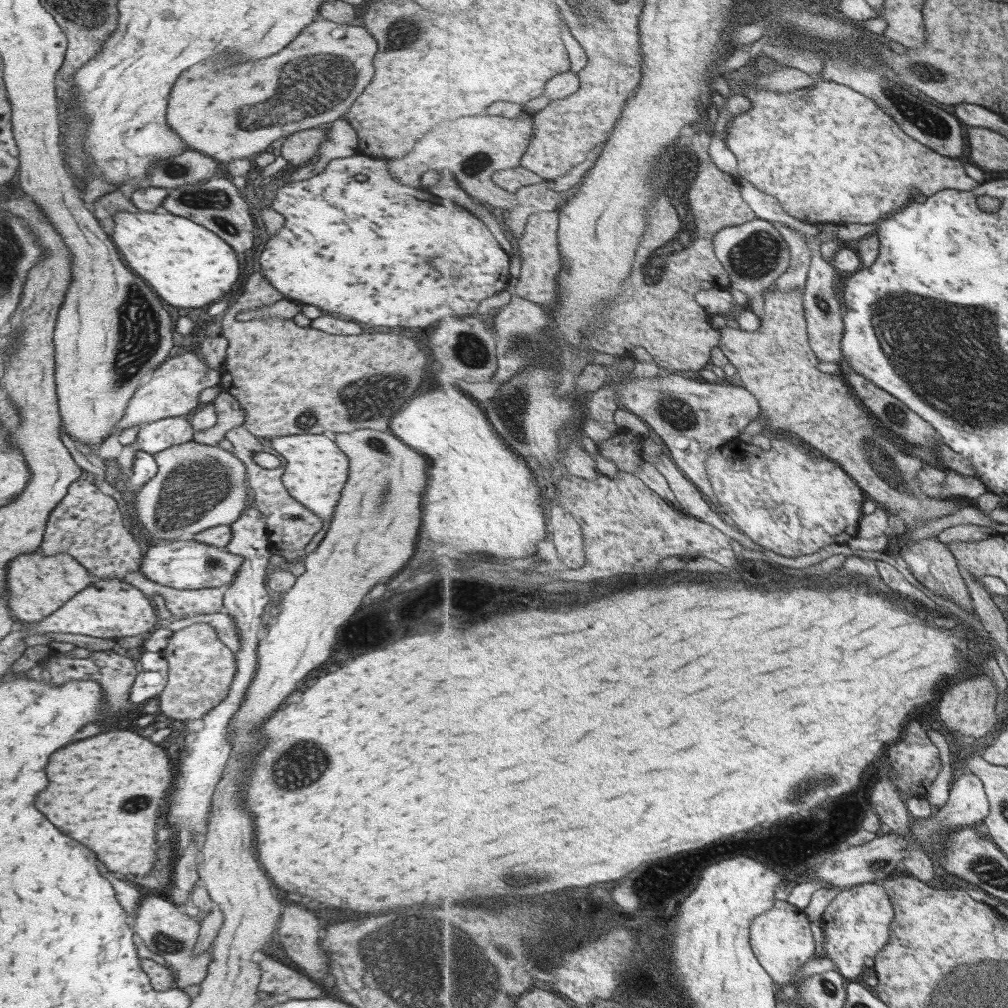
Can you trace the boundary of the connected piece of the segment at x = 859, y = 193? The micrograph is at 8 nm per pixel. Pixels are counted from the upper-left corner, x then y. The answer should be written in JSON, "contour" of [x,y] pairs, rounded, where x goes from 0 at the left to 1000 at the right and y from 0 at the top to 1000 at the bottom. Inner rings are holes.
{"contour":[[[741,80],[740,84],[734,89],[734,94],[742,97],[746,105],[742,110],[733,112],[725,118],[720,134],[721,145],[731,154],[733,160],[732,175],[746,181],[753,188],[771,196],[785,214],[797,220],[808,223],[810,221],[823,220],[831,224],[842,221],[871,222],[882,213],[896,208],[911,192],[922,195],[940,187],[951,189],[965,189],[966,187],[972,184],[969,179],[965,179],[959,173],[957,161],[953,161],[953,158],[949,159],[949,157],[931,152],[929,149],[918,145],[915,141],[908,139],[893,126],[893,123],[890,123],[890,120],[885,115],[880,113],[880,110],[876,111],[865,97],[850,91],[850,89],[846,89],[843,85],[825,80],[816,80],[813,81],[810,86],[805,85],[795,89],[773,91],[761,89],[755,84],[749,85]]]}

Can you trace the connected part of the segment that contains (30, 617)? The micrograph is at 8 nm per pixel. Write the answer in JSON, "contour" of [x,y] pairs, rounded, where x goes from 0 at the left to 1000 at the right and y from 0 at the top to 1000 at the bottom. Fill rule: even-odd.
{"contour":[[[39,546],[18,550],[6,562],[6,594],[13,614],[18,618],[39,617],[61,603],[76,587],[86,583],[92,572],[66,550],[43,551]]]}

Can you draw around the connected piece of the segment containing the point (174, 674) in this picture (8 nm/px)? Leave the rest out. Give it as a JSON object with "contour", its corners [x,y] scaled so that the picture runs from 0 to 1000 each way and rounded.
{"contour":[[[192,617],[170,628],[158,648],[165,655],[167,665],[164,681],[156,690],[157,703],[167,713],[197,714],[225,690],[233,669],[232,647],[216,634],[208,619]]]}

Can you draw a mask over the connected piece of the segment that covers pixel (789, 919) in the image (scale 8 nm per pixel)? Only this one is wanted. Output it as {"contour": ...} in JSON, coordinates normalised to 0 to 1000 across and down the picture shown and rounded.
{"contour":[[[770,893],[765,903],[749,911],[745,918],[745,937],[754,955],[772,978],[788,974],[790,963],[810,948],[810,933],[803,909],[781,893]]]}

